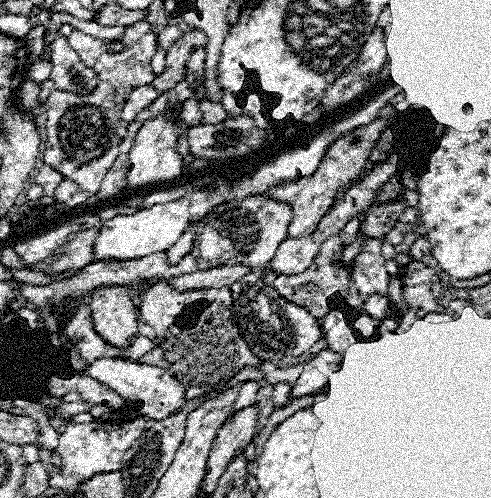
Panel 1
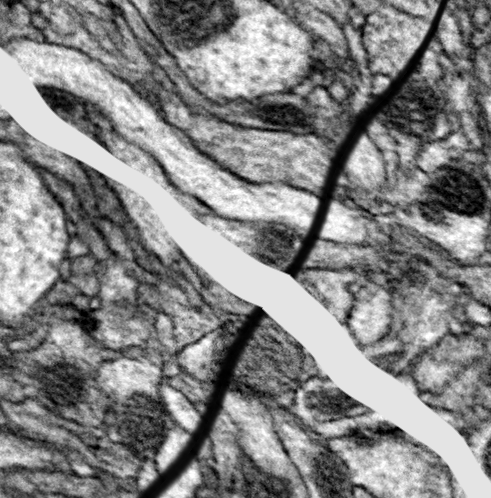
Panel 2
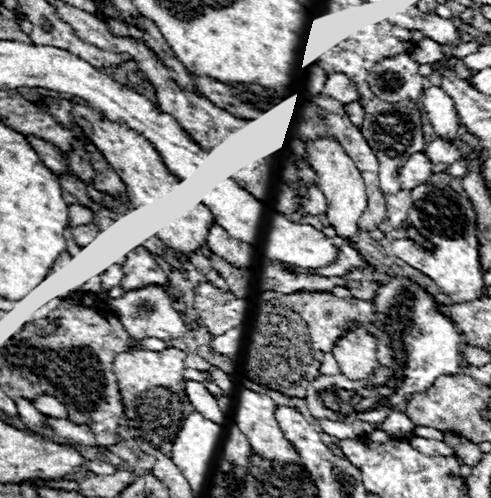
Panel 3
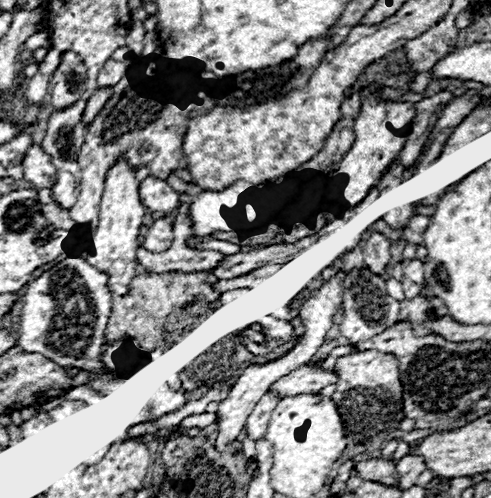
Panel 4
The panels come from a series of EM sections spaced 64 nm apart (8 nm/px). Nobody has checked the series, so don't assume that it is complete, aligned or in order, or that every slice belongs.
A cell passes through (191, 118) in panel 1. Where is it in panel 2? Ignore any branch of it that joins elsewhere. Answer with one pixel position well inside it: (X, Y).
(339, 92)

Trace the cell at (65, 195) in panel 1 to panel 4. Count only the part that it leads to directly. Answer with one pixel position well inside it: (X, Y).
(36, 169)

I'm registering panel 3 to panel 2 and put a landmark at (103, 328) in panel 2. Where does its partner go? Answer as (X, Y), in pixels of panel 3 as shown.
(124, 318)

